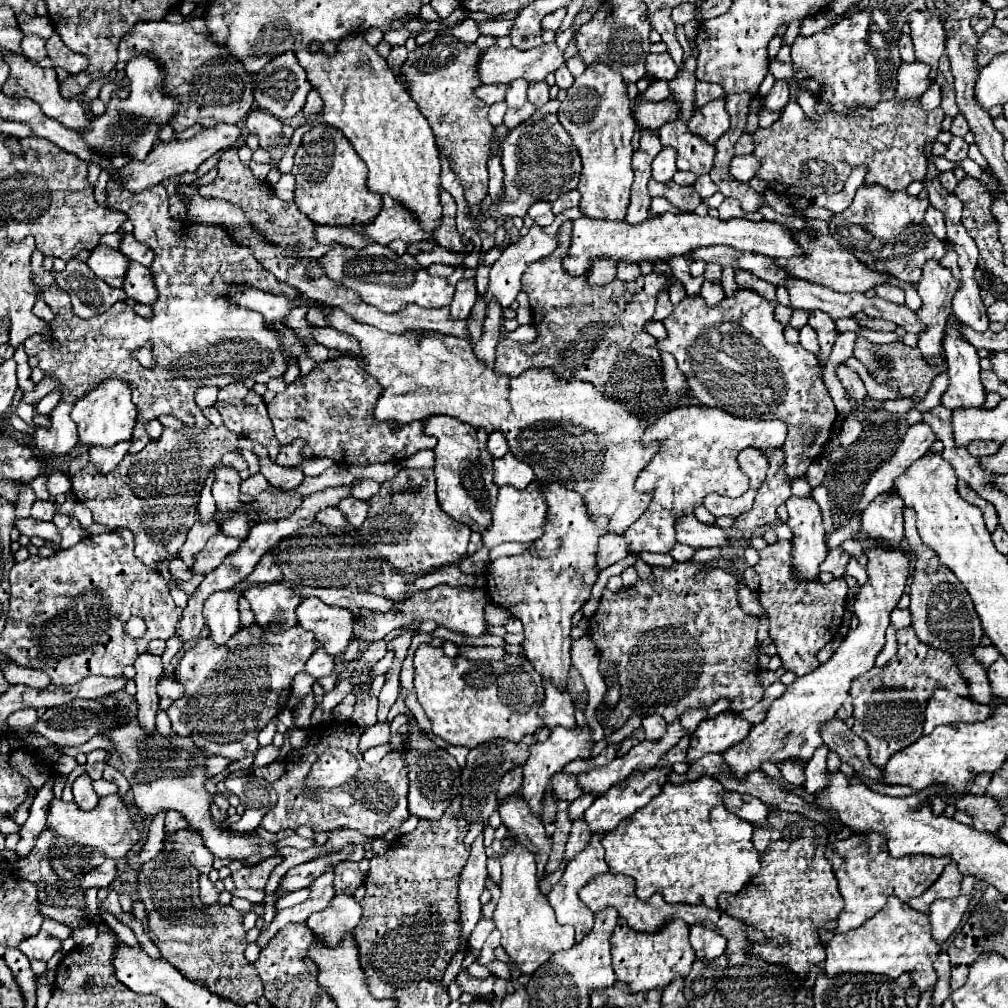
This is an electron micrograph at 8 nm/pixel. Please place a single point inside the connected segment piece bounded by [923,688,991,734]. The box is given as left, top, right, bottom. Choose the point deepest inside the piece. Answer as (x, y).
(944, 707)

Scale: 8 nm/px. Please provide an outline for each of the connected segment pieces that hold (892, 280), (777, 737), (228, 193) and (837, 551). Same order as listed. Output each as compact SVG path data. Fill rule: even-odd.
M889 276L887 283L893 286L901 287L904 290L905 305L909 309L916 312L921 307L922 301L912 283L899 280L893 276Z
M881 546L865 550L869 564L867 564L867 584L855 598L853 612L859 618L859 626L849 630L847 638L841 642L837 652L821 664L813 674L805 678L797 678L781 698L777 698L771 708L767 710L767 718L761 724L755 724L745 740L737 746L723 752L723 758L731 770L731 774L739 780L745 780L749 772L761 768L765 760L779 764L785 758L793 758L797 764L807 764L817 748L823 746L823 726L833 720L835 712L843 706L849 696L851 682L869 672L875 664L875 656L885 644L885 630L889 626L889 614L897 606L909 574L909 554L901 550L885 550ZM785 730L789 730L789 738L785 738ZM785 738L785 742L781 742Z
M227 148L221 156L219 156L219 166L217 166L219 174L217 178L207 184L207 186L199 186L199 194L203 198L221 198L225 202L231 202L235 206L239 206L245 216L249 218L251 226L263 234L271 244L275 246L297 246L297 248L313 248L317 246L313 240L313 222L299 212L295 202L283 202L279 200L271 190L271 186L267 182L255 180L251 170L245 168L239 158L237 158L237 148Z
M839 546L839 548L831 548L825 562L821 564L823 572L835 572L837 568L845 568L849 562L849 554Z

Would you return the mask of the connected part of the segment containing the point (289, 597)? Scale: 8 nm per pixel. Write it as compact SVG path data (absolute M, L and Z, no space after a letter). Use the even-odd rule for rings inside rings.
M287 582L249 586L243 596L249 600L255 624L261 626L265 634L279 634L297 624L295 608L301 604L301 598L291 592Z

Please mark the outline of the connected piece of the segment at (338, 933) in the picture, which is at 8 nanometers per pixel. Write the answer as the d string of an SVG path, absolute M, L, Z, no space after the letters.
M335 894L331 904L323 912L315 912L309 916L307 926L323 940L327 948L333 948L341 944L347 934L353 932L359 920L359 902L355 902L351 894Z

